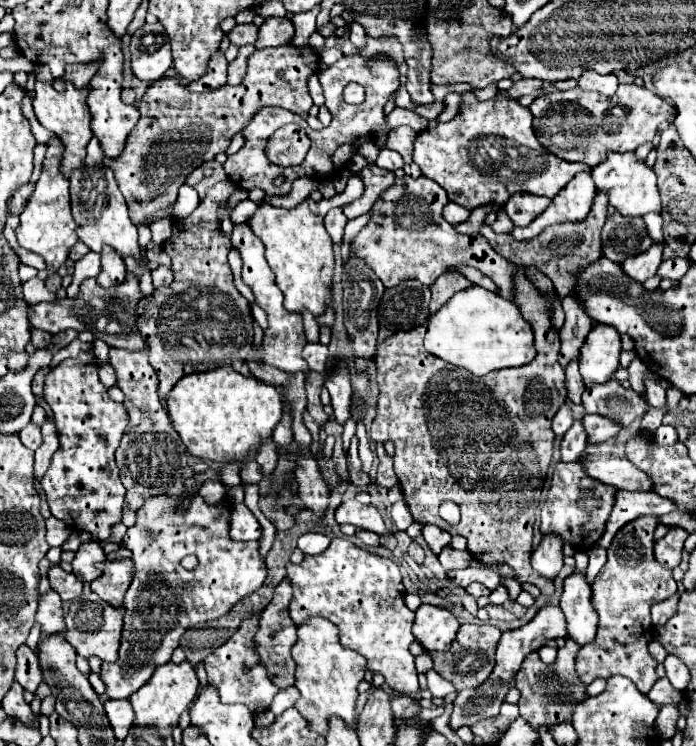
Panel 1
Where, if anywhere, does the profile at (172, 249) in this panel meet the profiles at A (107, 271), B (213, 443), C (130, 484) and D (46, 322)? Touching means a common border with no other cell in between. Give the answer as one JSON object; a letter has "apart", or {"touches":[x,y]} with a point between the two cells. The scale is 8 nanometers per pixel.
{"A":"apart","B":{"touches":[194,372]},"C":{"touches":[156,374]},"D":{"touches":[136,324]}}

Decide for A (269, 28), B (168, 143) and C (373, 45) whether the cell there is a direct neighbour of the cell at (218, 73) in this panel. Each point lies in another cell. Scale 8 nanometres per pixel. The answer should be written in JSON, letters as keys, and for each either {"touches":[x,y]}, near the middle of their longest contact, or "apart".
{"A":"apart","B":{"touches":[206,91]},"C":"apart"}

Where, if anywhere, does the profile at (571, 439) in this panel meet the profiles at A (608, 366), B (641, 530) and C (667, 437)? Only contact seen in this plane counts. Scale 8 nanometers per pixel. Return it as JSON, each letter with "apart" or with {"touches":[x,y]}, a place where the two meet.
{"A":"apart","B":"apart","C":"apart"}

